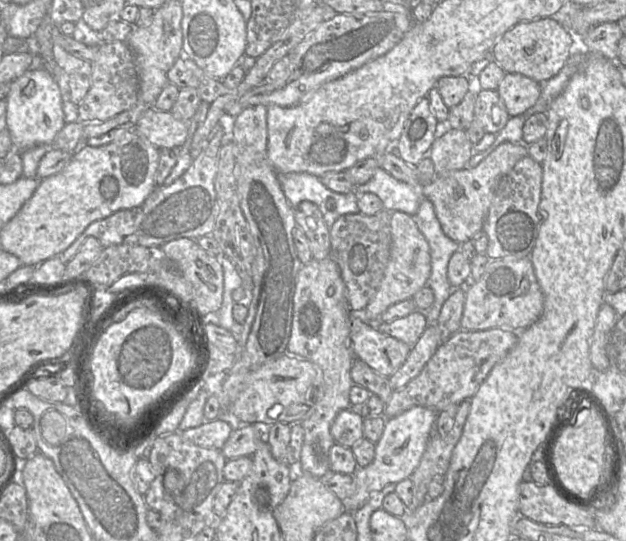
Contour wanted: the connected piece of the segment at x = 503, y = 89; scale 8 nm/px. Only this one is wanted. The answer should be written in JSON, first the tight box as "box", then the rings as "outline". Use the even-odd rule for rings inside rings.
{"box":[497,73,541,117],"outline":[[[506,73],[497,92],[510,117],[518,116],[533,107],[541,95],[541,84],[517,73]]]}

